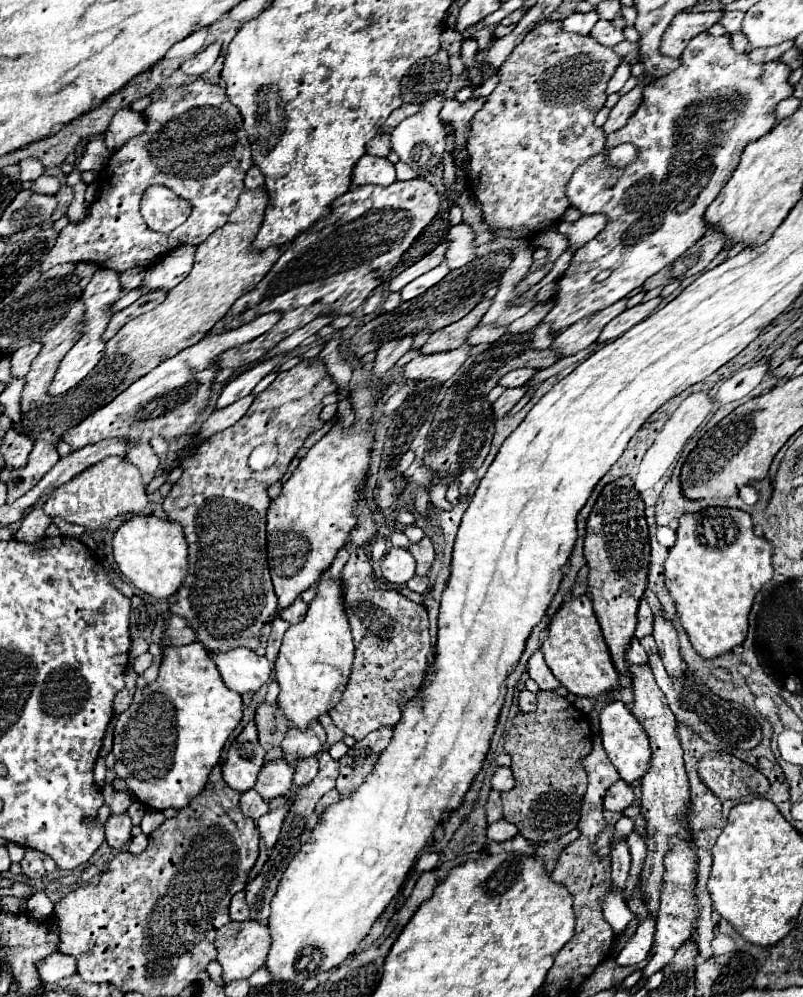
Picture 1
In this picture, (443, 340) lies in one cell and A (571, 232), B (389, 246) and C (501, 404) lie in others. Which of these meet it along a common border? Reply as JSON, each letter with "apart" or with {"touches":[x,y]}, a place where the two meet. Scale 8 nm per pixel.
{"A":"apart","B":"apart","C":"apart"}

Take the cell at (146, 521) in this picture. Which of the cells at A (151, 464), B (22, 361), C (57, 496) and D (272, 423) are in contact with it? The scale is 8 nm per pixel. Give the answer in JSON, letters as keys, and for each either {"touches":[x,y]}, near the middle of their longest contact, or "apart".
{"A":"apart","B":"apart","C":{"touches":[137,513]},"D":{"touches":[188,552]}}

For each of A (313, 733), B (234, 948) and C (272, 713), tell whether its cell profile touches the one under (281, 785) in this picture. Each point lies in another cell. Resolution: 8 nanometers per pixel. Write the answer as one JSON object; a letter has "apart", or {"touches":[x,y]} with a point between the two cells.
{"A":{"touches":[288,762]},"B":"apart","C":{"touches":[273,759]}}

